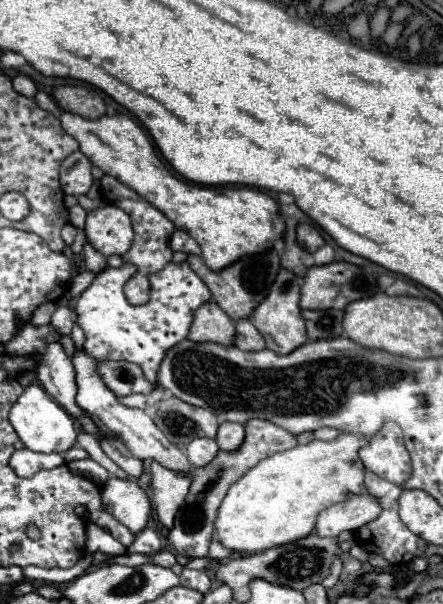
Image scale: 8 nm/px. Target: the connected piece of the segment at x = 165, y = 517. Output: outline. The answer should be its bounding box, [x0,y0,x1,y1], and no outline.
[152,462,190,530]

